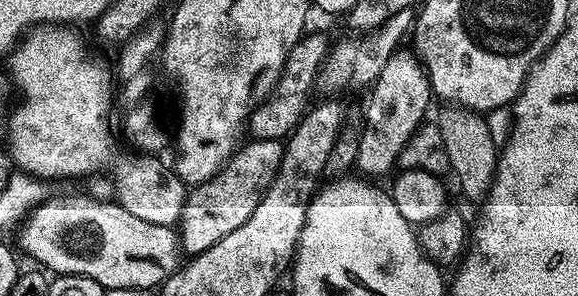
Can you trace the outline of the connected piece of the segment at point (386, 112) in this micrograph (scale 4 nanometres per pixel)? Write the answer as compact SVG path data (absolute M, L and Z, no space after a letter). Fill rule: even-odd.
M411 51L394 53L381 67L381 75L370 86L371 98L367 101L367 122L359 133L359 146L355 160L358 172L371 179L383 177L399 164L401 151L409 139L424 124L427 104L433 101L431 80L418 57Z

